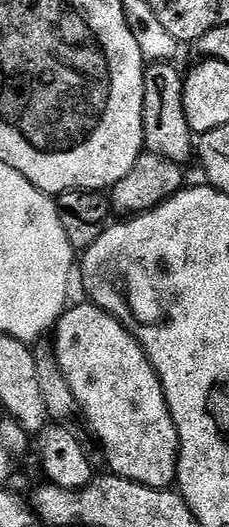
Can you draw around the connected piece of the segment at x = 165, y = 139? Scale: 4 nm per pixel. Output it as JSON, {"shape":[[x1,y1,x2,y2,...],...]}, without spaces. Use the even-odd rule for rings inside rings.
{"shape":[[156,62,146,66,144,80,144,136,145,149,151,154,179,164,186,164,196,154,196,135,184,116,184,74,176,65]]}

